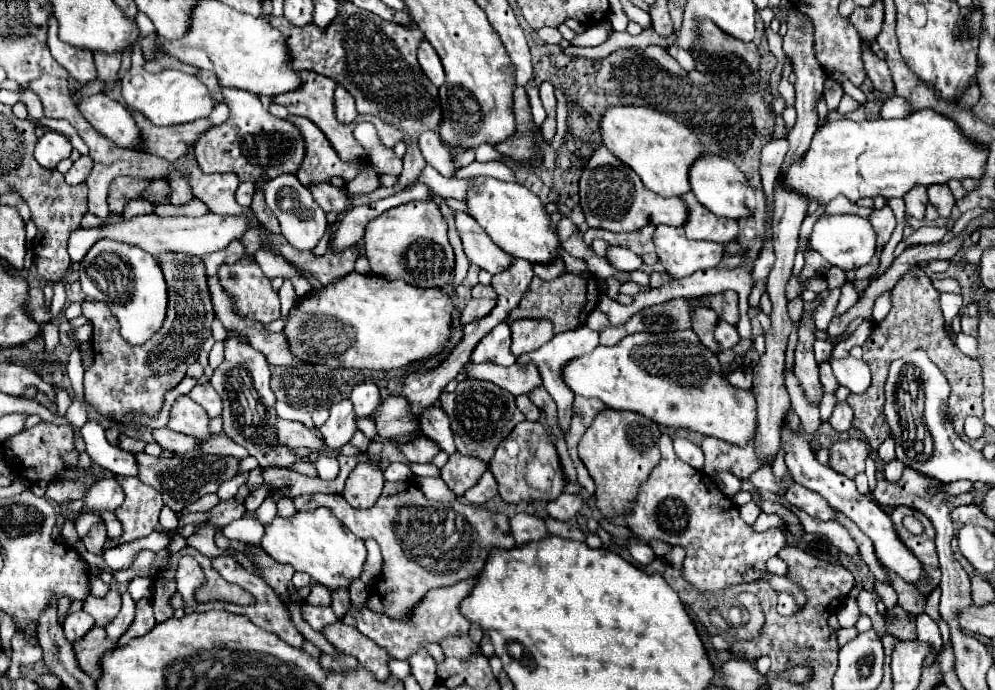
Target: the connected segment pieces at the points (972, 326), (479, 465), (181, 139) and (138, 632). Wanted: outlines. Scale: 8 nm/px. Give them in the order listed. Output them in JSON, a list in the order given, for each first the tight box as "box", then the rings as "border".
[{"box":[961,316,979,338],"border":[[[963,316],[961,330],[963,330],[963,334],[979,338],[979,316]]]},{"box":[441,452,489,496],"border":[[[455,452],[449,456],[447,464],[441,468],[441,478],[457,496],[461,496],[465,490],[477,484],[477,480],[487,468],[489,468],[487,462],[479,462],[479,458],[467,458]]]},{"box":[131,110,211,162],"border":[[[135,110],[131,114],[141,132],[139,148],[145,154],[155,154],[169,162],[175,162],[179,156],[185,156],[187,144],[195,144],[199,134],[211,128],[207,120],[195,120],[189,124],[177,124],[177,126],[155,126],[143,114]]]},{"box":[119,598,155,644],"border":[[[143,598],[137,602],[137,610],[135,610],[135,620],[129,626],[129,630],[119,638],[119,644],[127,644],[131,638],[137,636],[145,636],[151,628],[155,626],[155,618],[153,618],[153,608],[151,608],[151,600]]]}]

